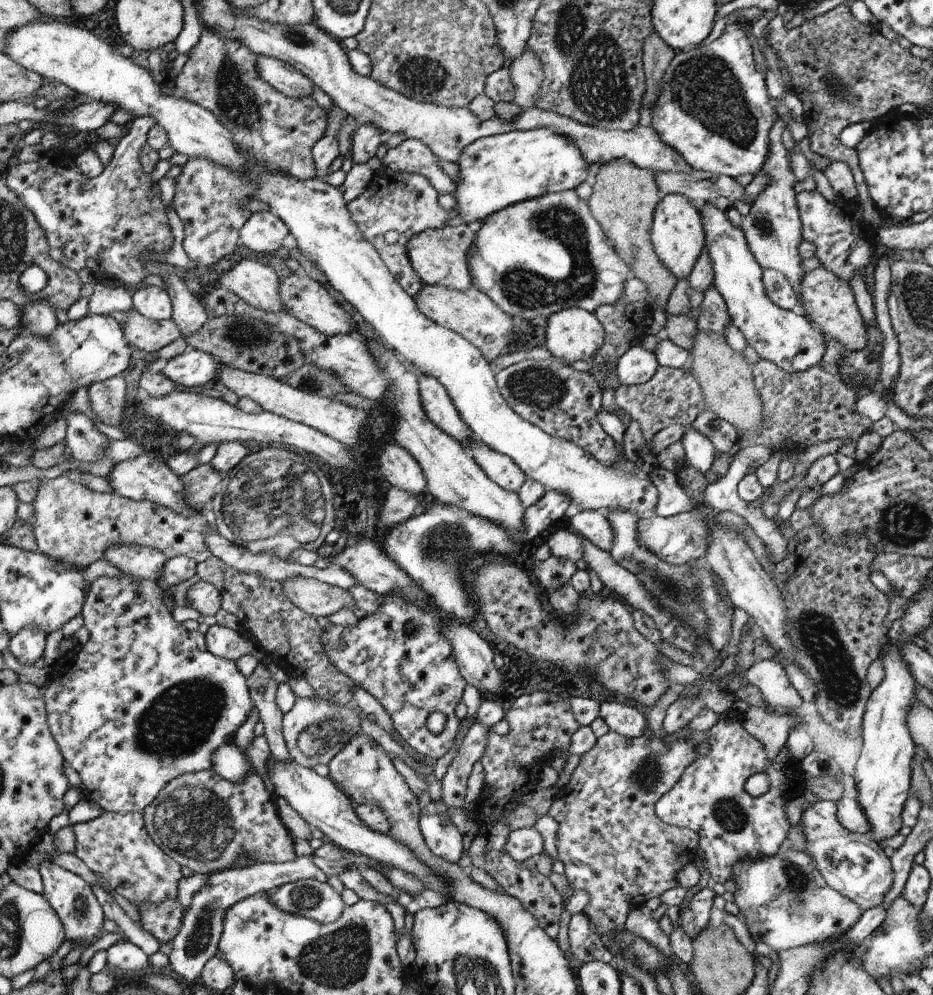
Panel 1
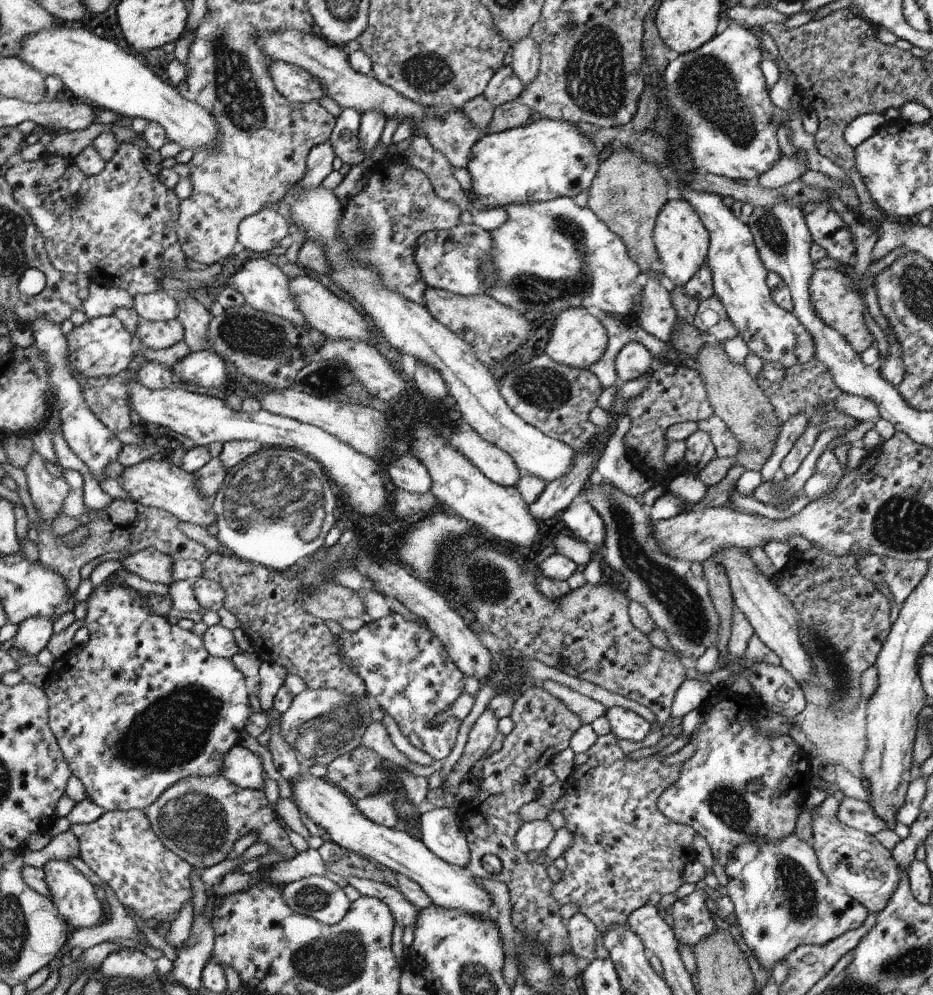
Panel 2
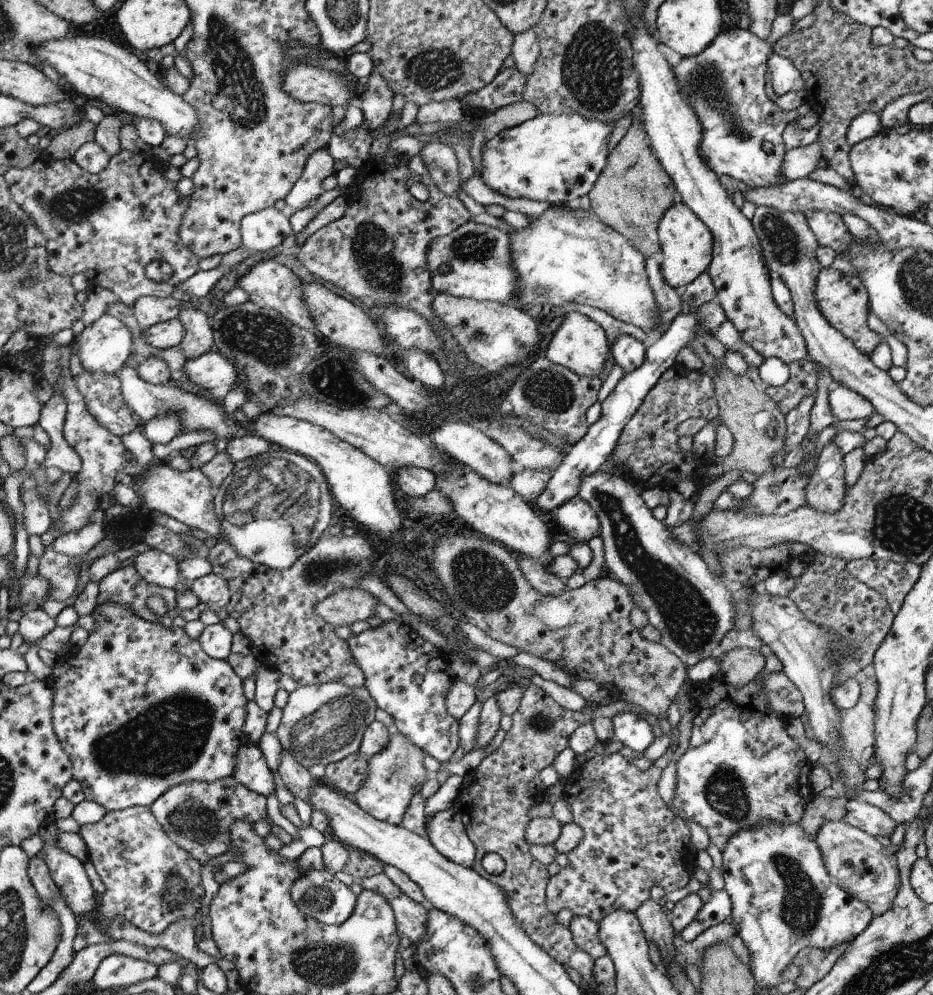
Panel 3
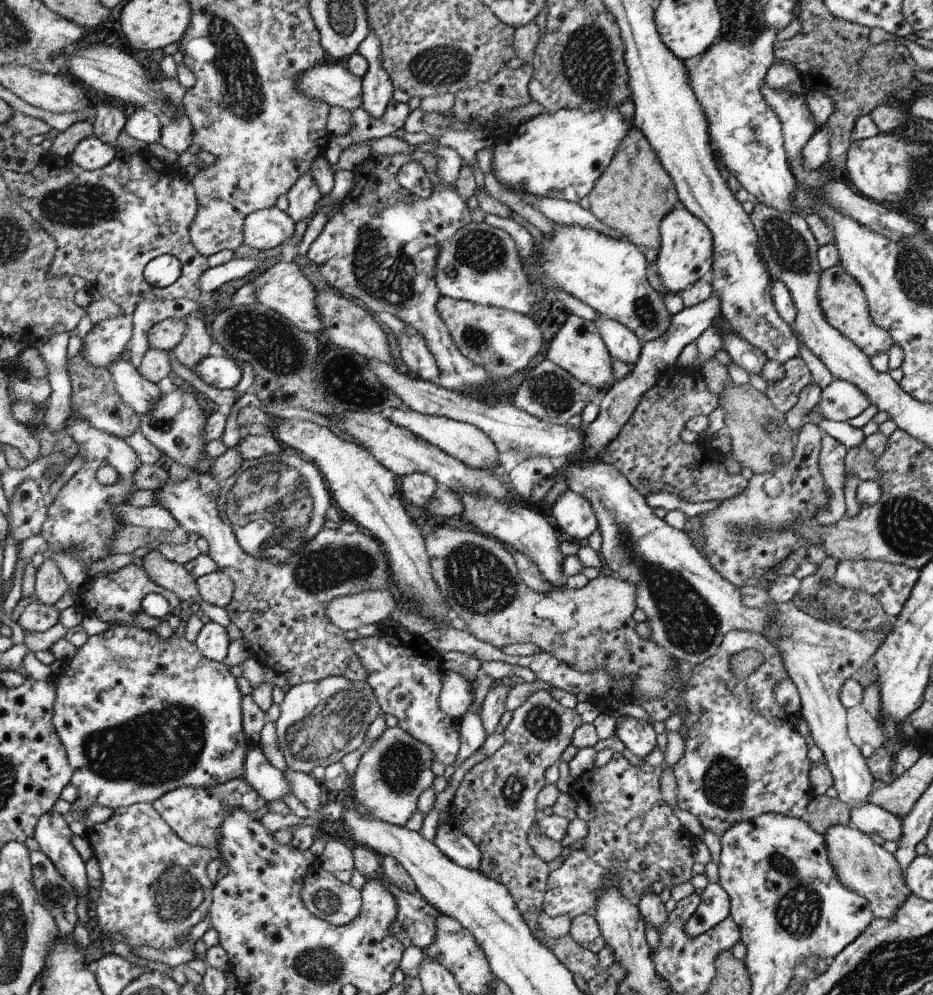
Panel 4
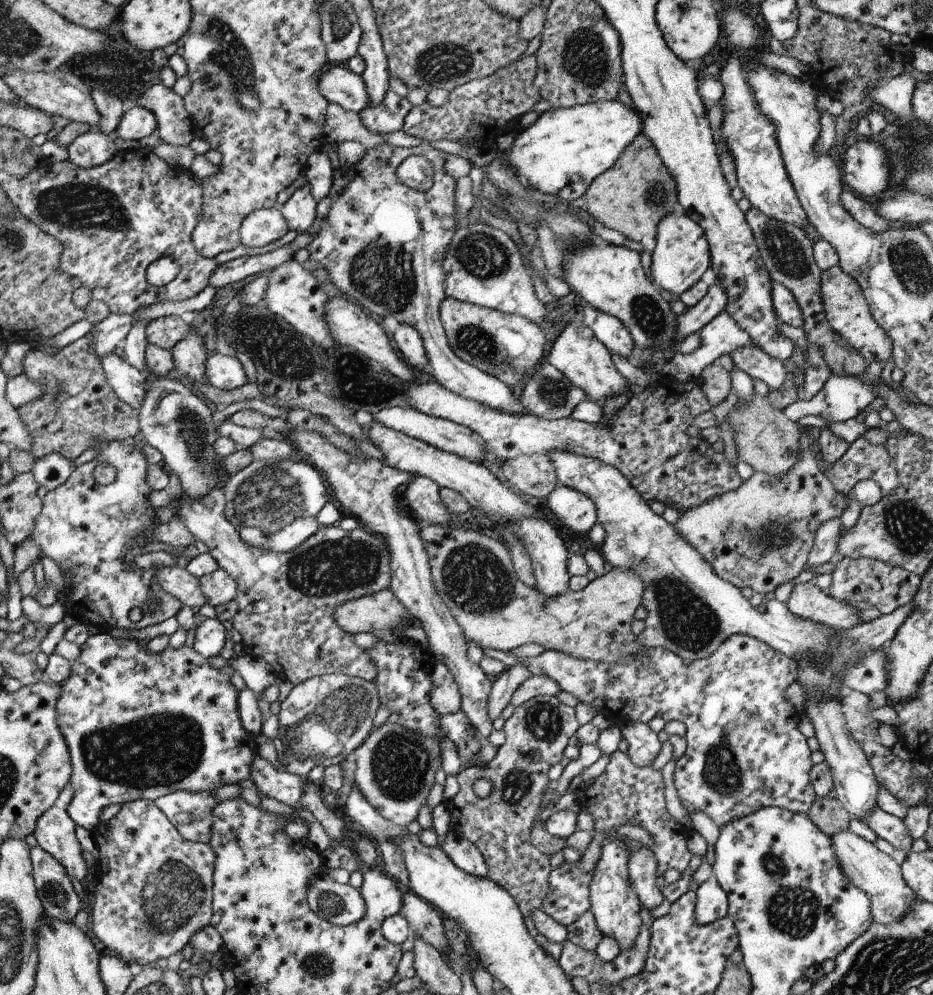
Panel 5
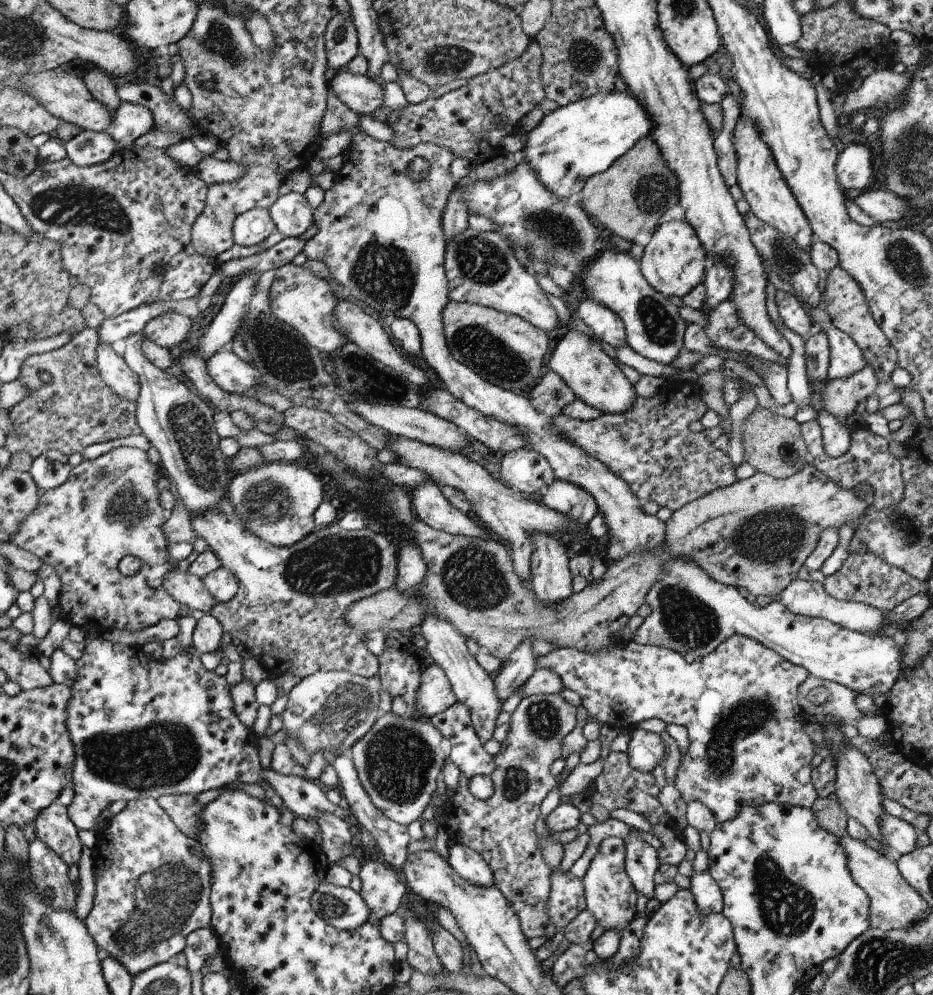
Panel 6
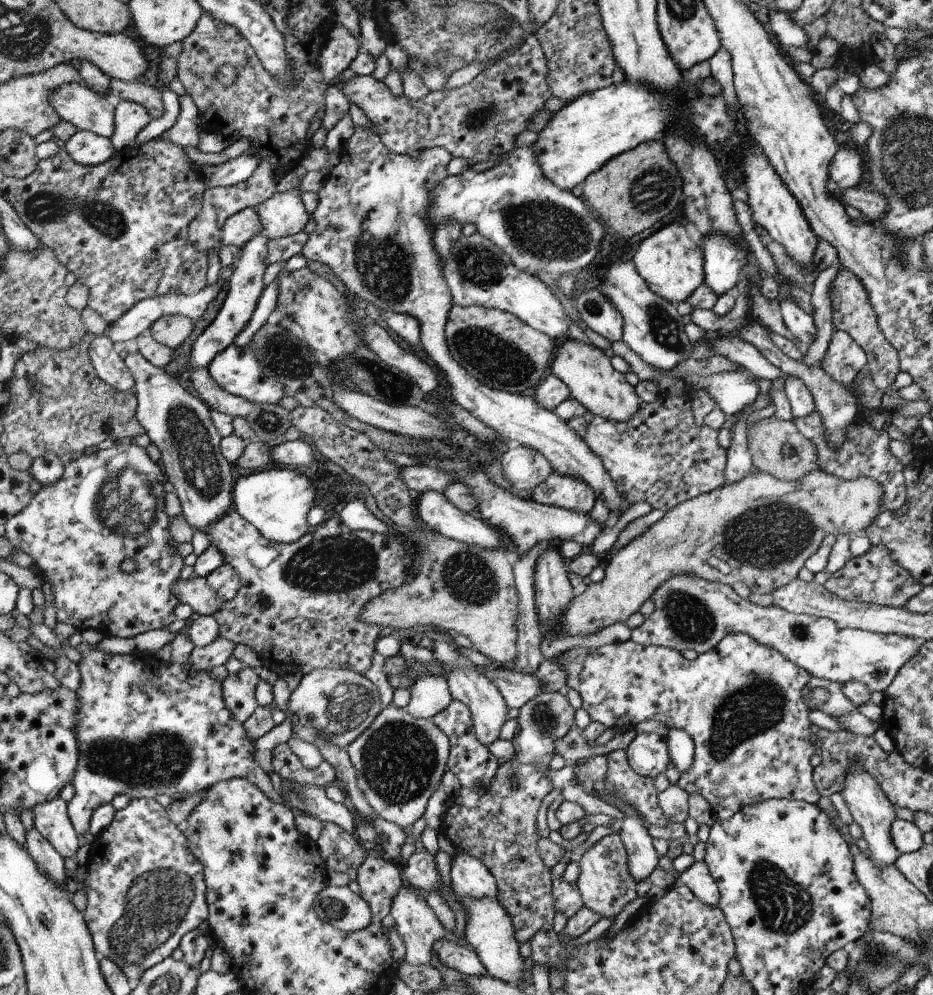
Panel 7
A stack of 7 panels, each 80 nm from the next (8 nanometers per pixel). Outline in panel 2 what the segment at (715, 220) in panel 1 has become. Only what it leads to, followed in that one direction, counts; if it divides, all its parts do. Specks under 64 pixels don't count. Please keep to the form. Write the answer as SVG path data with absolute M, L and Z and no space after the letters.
M683 185L681 194L698 213L709 232L707 265L711 268L715 295L722 301L728 318L737 334L742 336L750 352L766 363L780 363L789 369L794 365L810 363L815 358L815 342L811 332L798 320L793 311L780 308L771 297L767 285L767 268L762 265L758 249L748 225L742 223L724 206L721 196L699 193Z

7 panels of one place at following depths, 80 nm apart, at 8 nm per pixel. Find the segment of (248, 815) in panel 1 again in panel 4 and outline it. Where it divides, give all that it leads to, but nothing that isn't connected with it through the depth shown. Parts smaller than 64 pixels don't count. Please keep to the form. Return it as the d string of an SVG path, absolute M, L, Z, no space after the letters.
M242 777L229 780L227 783L215 784L214 787L175 788L156 799L154 807L184 842L195 847L218 850L221 842L221 827L225 817L230 816L231 809L245 810L258 819L268 812L266 799Z

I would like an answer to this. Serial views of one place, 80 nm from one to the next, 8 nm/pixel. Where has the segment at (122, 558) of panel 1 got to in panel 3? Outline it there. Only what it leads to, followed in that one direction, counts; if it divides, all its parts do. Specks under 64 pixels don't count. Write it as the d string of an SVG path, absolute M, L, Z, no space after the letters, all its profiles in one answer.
M148 549L135 558L133 567L152 585L174 590L178 587L188 587L182 584L184 579L179 572L179 561L165 552Z

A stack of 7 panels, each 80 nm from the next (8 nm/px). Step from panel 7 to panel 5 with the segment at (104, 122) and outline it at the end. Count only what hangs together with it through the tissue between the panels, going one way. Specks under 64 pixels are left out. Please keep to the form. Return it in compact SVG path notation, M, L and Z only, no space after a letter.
M64 68L54 72L30 72L25 70L8 71L1 77L10 87L10 90L20 99L35 109L40 109L48 115L58 115L68 120L88 123L91 128L96 128L102 120L102 114L96 108L95 99L90 93L82 77L78 77Z

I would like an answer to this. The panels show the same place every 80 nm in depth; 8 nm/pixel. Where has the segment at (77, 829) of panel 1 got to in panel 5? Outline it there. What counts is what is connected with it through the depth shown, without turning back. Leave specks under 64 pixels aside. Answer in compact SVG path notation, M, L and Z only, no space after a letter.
M140 799L123 804L120 810L107 823L97 826L91 831L92 840L95 847L99 850L99 860L96 863L97 877L93 883L93 890L90 893L91 901L89 914L92 915L92 932L101 940L104 948L120 954L120 958L128 961L133 966L131 960L140 962L146 966L152 964L158 958L168 958L171 954L182 951L184 946L191 940L194 932L203 929L211 924L214 910L214 870L215 870L215 849L208 843L193 843L186 840L174 822L168 818L155 801Z

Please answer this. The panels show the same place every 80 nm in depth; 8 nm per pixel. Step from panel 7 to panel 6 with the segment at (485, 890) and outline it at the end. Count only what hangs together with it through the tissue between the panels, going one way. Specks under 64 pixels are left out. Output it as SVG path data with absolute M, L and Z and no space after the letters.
M449 842L448 848L448 862L463 879L483 887L494 885L491 868L479 852L461 842Z

